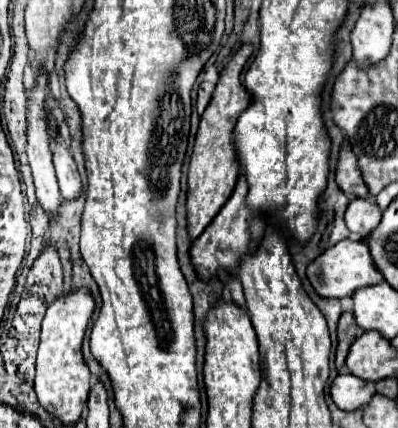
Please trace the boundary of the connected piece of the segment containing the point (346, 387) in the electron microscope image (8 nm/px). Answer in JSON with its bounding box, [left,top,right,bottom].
[331,374,375,412]

